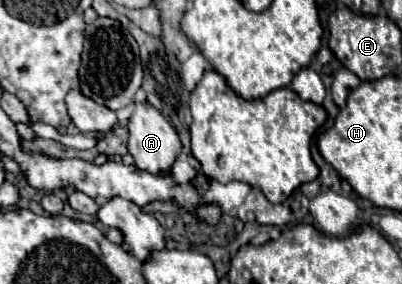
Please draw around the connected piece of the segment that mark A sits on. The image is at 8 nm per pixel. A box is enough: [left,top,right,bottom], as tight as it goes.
[129,99,181,173]

